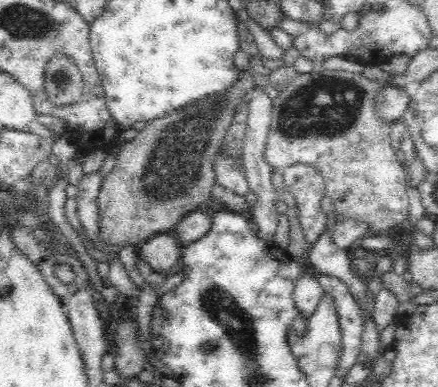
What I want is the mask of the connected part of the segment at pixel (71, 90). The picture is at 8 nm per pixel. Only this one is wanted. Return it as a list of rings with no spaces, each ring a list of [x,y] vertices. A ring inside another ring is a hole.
[[[54,53],[46,61],[43,73],[45,95],[52,106],[73,106],[81,100],[83,74],[71,57]]]

